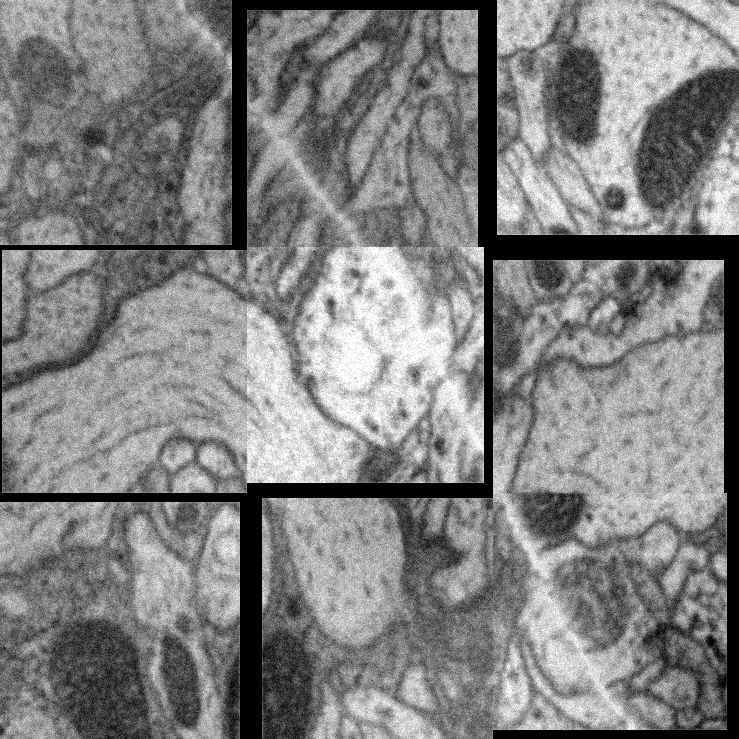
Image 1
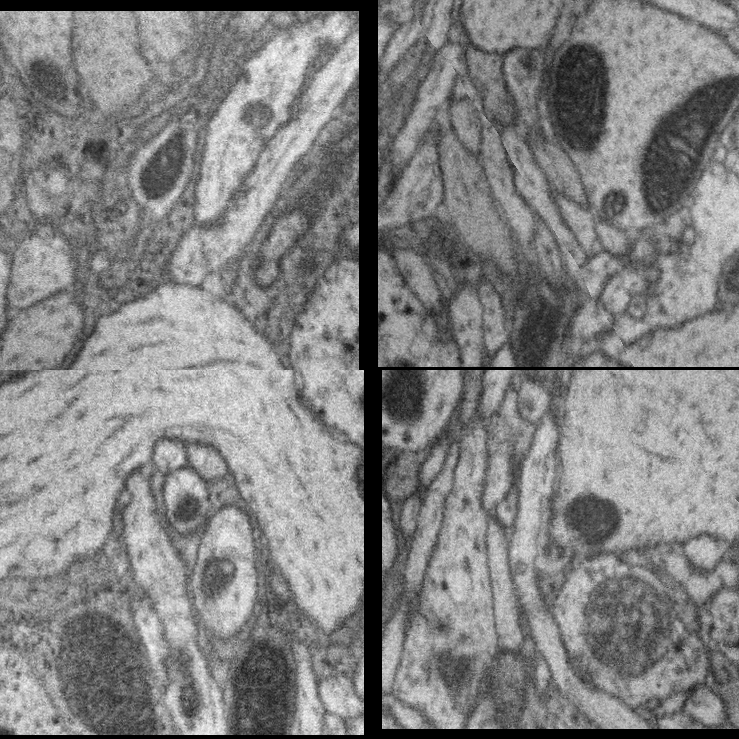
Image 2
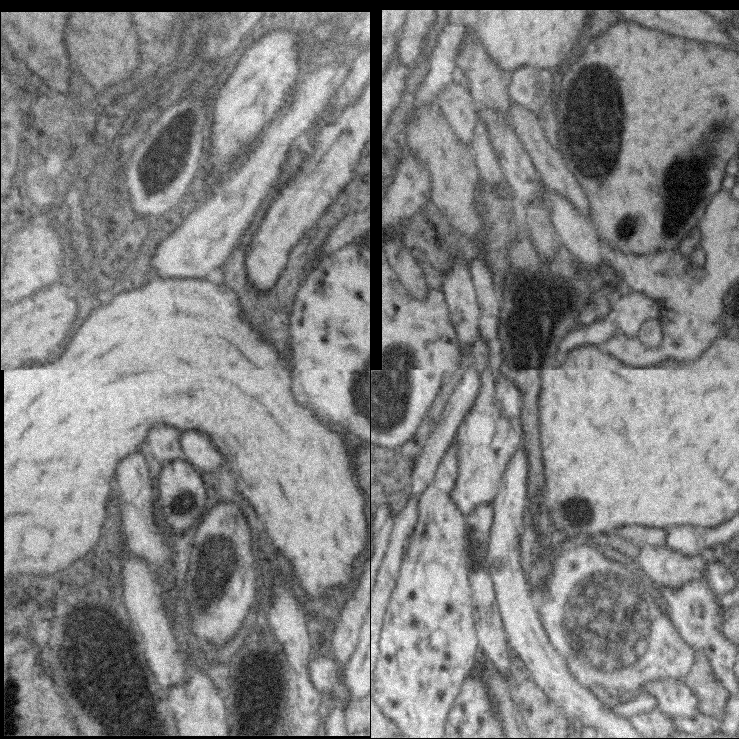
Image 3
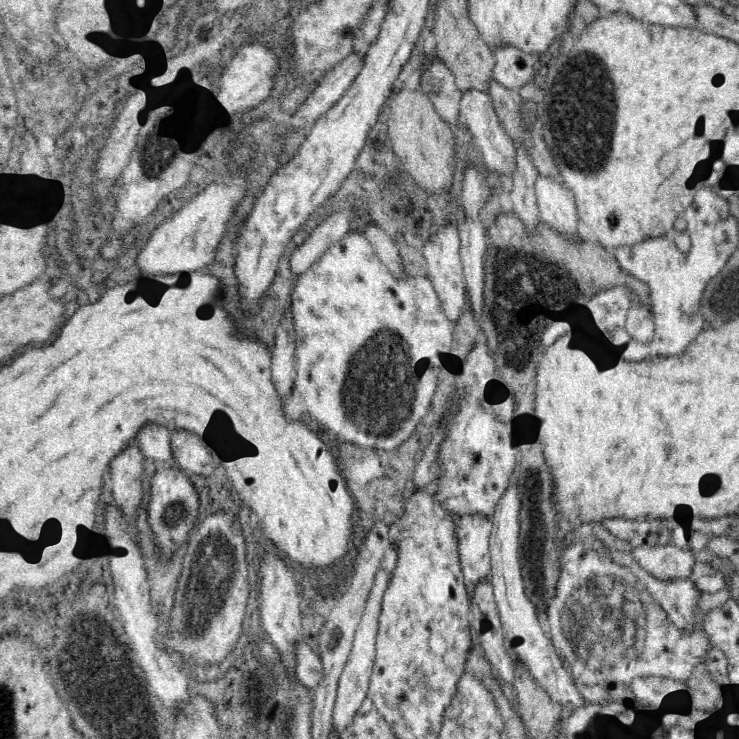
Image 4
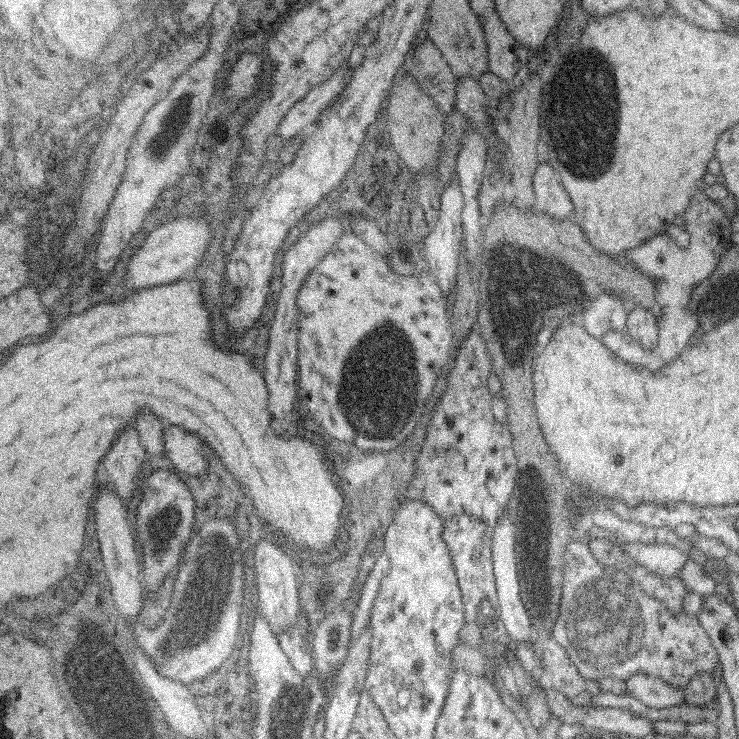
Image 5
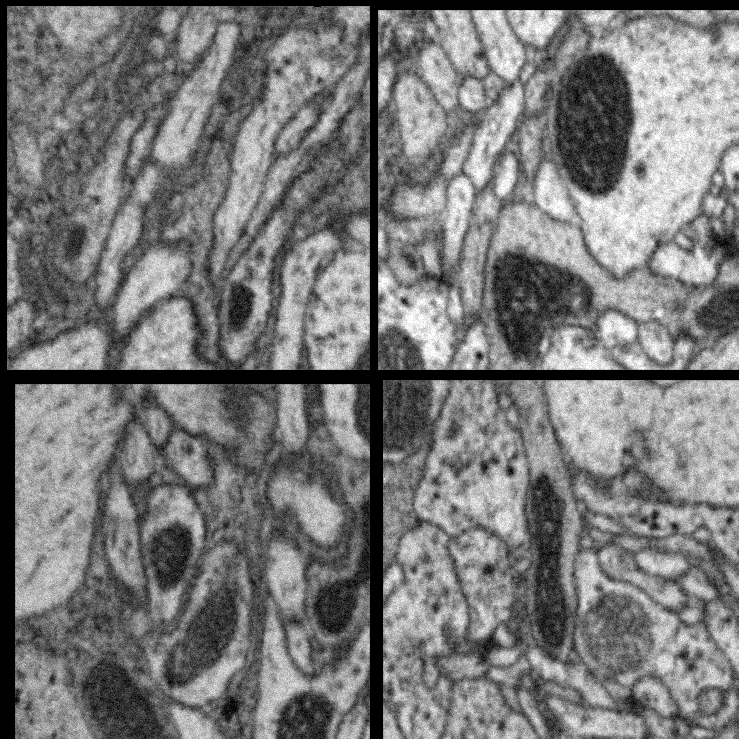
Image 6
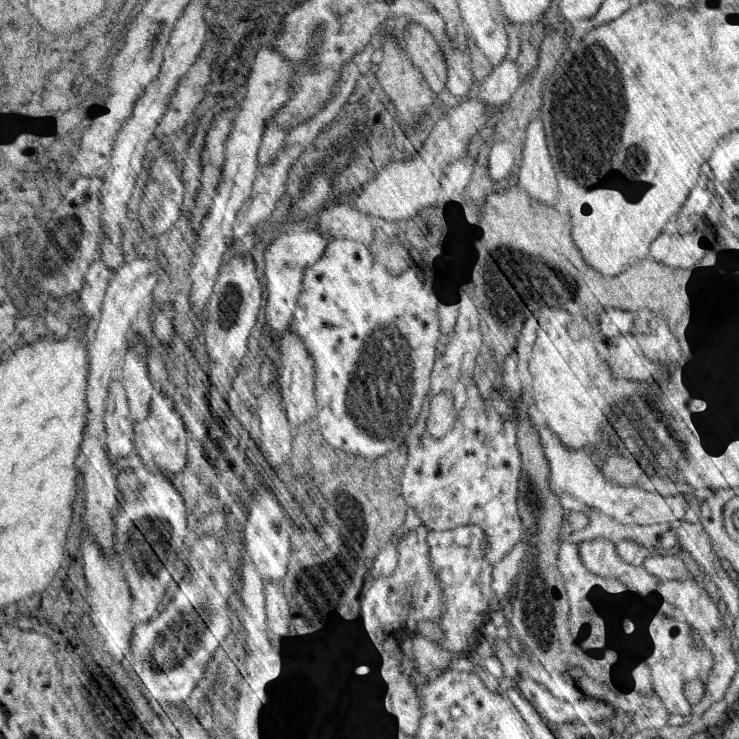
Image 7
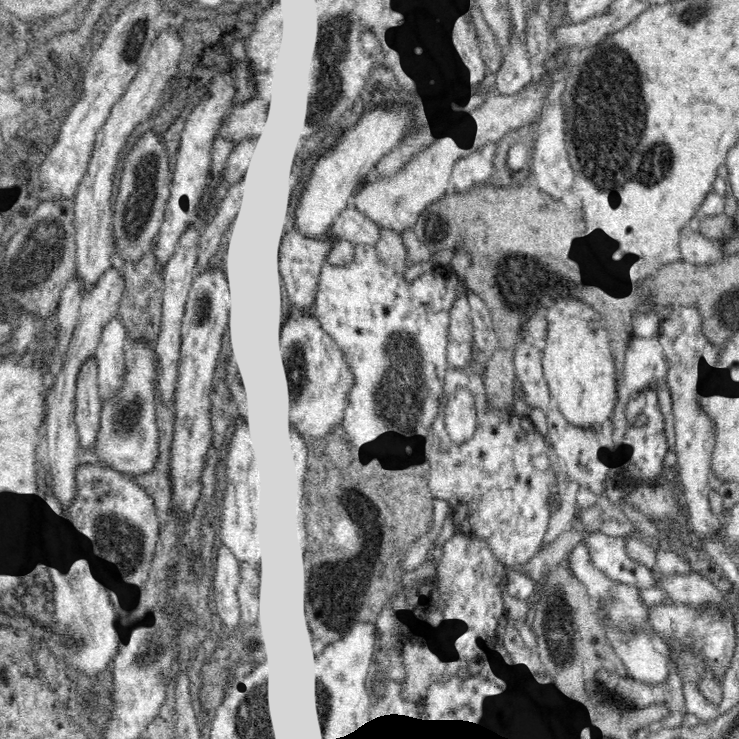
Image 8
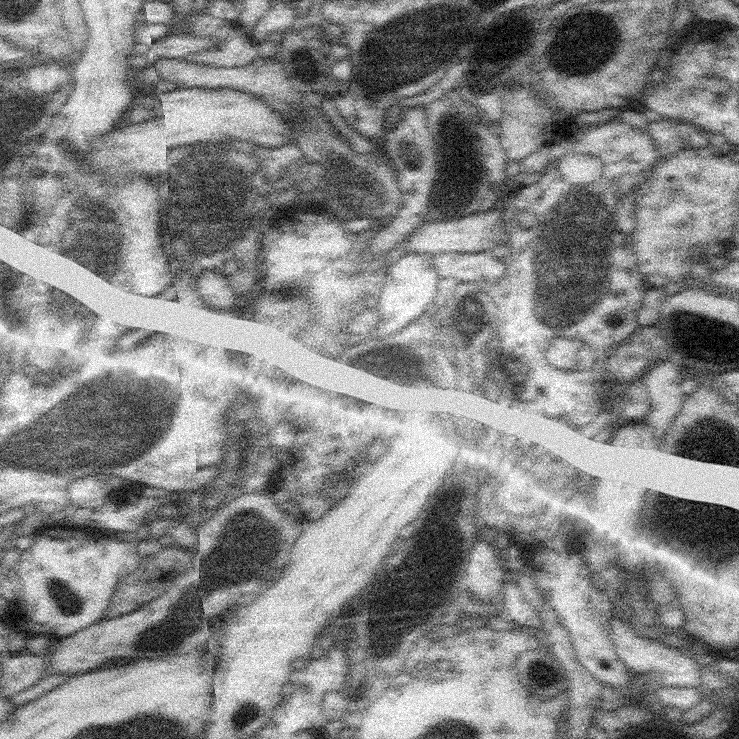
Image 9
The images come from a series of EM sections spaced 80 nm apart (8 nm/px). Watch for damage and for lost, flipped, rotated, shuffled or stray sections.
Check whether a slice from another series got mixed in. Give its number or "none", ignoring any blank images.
9

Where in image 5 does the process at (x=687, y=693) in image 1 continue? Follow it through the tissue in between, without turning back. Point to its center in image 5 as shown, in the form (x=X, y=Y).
(x=655, y=693)

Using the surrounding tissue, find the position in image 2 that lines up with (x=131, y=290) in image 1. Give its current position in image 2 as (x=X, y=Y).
(x=122, y=304)

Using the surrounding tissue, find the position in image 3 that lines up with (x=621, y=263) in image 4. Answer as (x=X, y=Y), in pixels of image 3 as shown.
(x=633, y=272)

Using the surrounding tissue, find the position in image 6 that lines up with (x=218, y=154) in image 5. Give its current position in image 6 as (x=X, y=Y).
(x=225, y=159)

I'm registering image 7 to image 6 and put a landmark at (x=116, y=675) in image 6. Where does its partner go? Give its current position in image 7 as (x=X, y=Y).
(x=102, y=661)

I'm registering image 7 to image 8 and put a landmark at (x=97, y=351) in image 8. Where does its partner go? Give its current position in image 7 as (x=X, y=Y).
(x=120, y=351)

